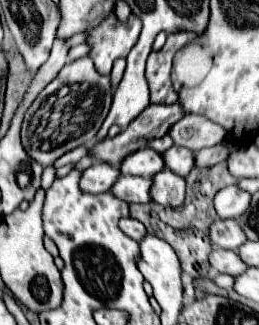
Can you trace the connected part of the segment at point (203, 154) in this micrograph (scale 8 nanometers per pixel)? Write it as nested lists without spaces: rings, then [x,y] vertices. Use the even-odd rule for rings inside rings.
[[[215,145],[215,147],[207,147],[207,149],[201,149],[195,153],[195,161],[197,165],[201,167],[209,167],[209,165],[215,165],[215,163],[221,163],[227,159],[227,149],[223,145]]]

